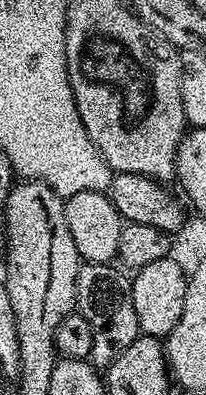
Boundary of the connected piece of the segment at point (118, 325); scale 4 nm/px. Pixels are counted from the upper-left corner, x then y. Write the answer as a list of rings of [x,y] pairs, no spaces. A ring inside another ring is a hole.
[[[82,262],[78,268],[76,292],[78,293],[77,313],[90,322],[92,328],[92,352],[89,361],[95,367],[105,368],[132,340],[140,336],[136,320],[136,304],[132,304],[131,279],[121,274],[117,265],[108,262]]]

